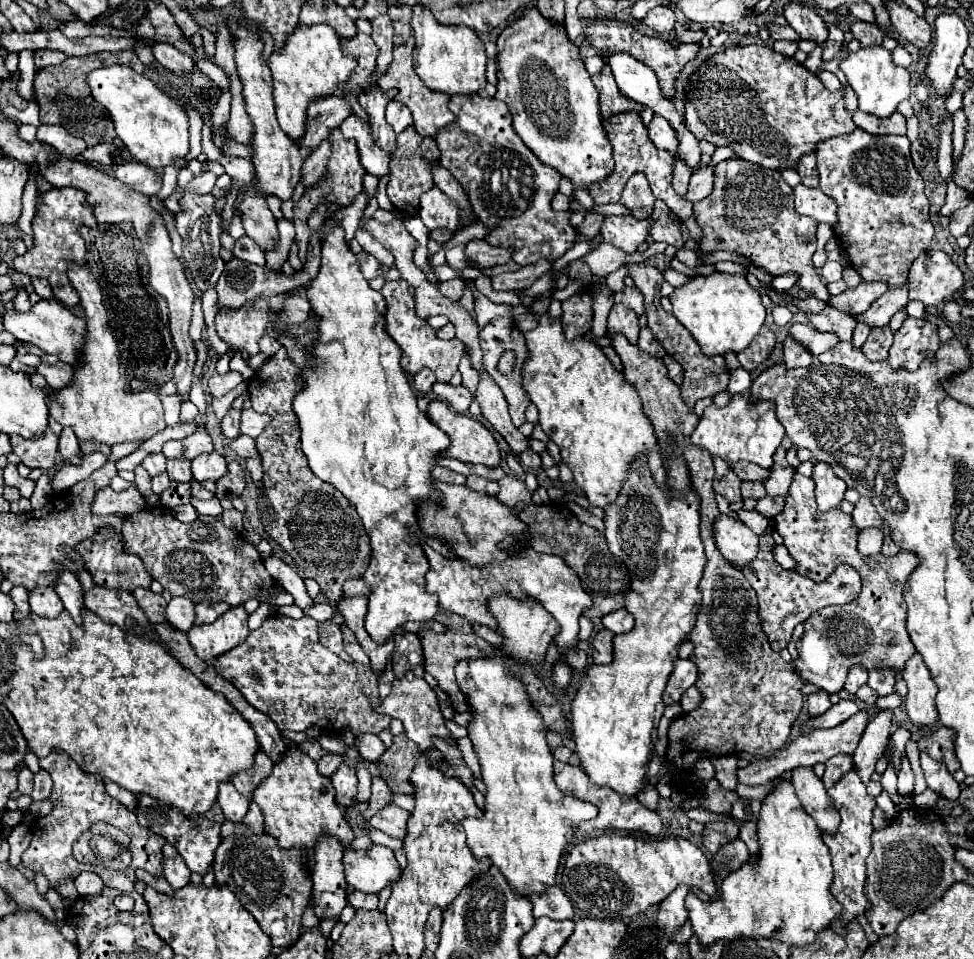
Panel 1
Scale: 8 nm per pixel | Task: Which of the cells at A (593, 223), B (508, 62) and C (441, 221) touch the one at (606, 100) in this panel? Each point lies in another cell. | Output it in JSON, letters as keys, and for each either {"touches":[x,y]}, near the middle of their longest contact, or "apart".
{"A":"apart","B":{"touches":[598,96]},"C":"apart"}

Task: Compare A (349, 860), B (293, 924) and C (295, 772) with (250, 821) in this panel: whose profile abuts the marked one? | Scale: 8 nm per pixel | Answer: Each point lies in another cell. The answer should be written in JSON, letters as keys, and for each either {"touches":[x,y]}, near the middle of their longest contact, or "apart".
{"A":"apart","B":{"touches":[243,834]},"C":{"touches":[261,813]}}

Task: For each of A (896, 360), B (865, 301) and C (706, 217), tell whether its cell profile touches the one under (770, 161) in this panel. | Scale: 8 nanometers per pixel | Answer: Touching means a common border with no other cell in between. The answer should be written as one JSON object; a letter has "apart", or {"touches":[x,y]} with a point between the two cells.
{"A":"apart","B":"apart","C":{"touches":[756,163]}}

